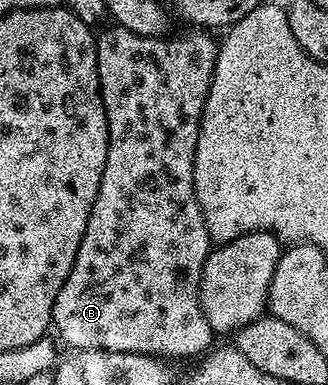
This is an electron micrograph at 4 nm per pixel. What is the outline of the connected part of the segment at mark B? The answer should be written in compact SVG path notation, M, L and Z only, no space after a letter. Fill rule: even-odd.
M110 25L103 35L97 36L96 42L98 45L98 85L102 89L102 104L106 110L106 120L108 121L108 133L110 134L110 148L108 149L108 157L106 158L106 164L104 165L104 173L102 174L102 180L100 181L100 189L98 190L98 196L96 201L92 205L92 213L88 217L88 225L86 226L86 232L82 238L82 244L80 249L76 253L76 261L72 265L72 269L68 273L68 277L64 281L64 285L60 289L60 293L56 297L54 302L54 318L52 320L53 326L58 327L57 338L67 343L70 347L78 347L77 349L93 349L96 351L119 351L120 353L136 353L137 355L156 355L159 359L165 359L167 361L179 361L178 359L188 359L192 355L198 355L202 357L207 354L215 346L216 332L212 329L212 325L208 325L208 321L204 317L202 312L202 302L198 300L198 286L202 280L202 270L206 264L206 259L210 256L212 250L212 240L208 229L206 228L206 218L202 212L202 206L198 204L198 198L196 197L196 189L194 188L194 158L196 157L196 145L198 144L198 134L202 128L202 114L204 113L204 105L206 104L206 98L210 92L210 82L214 76L214 66L218 60L218 51L220 48L219 40L213 39L213 34L207 33L202 29L190 29L187 35L175 34L173 37L146 37L140 33L134 33L123 27L117 25Z

